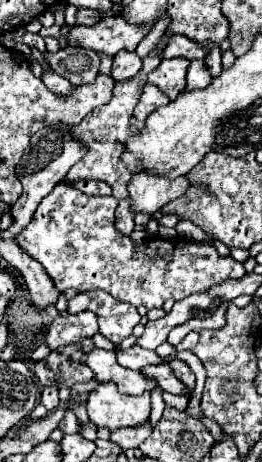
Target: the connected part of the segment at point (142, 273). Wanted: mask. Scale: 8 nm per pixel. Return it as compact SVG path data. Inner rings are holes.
M60 182L40 202L32 222L16 242L44 266L60 292L66 288L78 292L100 288L120 302L132 306L144 304L146 308L160 308L168 298L182 300L190 294L208 292L214 284L246 274L242 262L220 256L212 244L200 244L180 236L172 240L150 238L132 244L130 236L122 236L114 228L116 204L118 200L114 196L88 196Z

